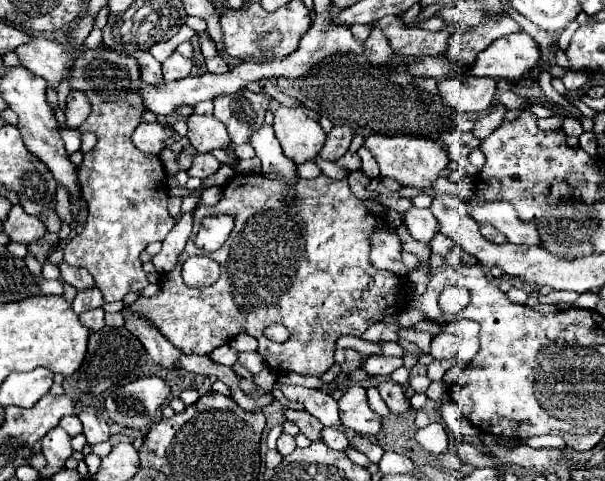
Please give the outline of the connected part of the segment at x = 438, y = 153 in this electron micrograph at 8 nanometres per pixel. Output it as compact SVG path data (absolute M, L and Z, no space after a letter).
M370 135L364 144L374 150L374 157L382 159L382 177L396 179L402 187L432 187L436 177L442 175L442 169L448 165L448 153L434 141L422 137L390 137Z

